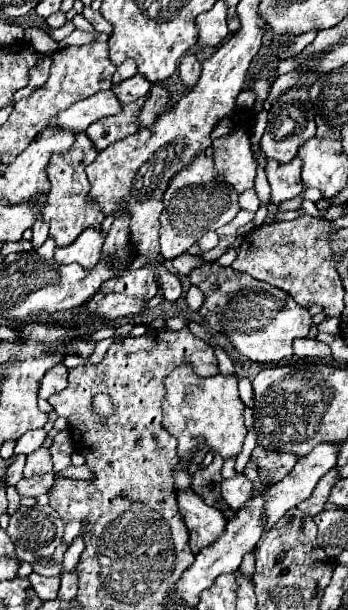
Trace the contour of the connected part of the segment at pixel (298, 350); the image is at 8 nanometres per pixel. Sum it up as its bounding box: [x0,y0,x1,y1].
[294,338,330,358]

